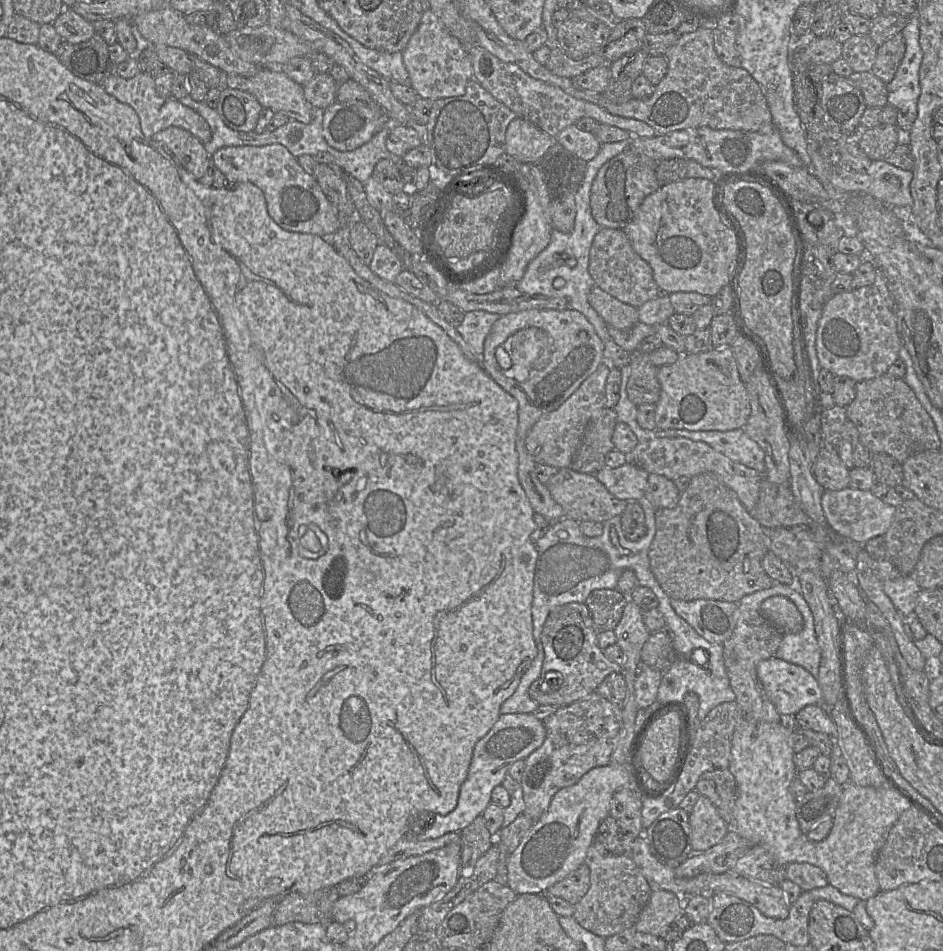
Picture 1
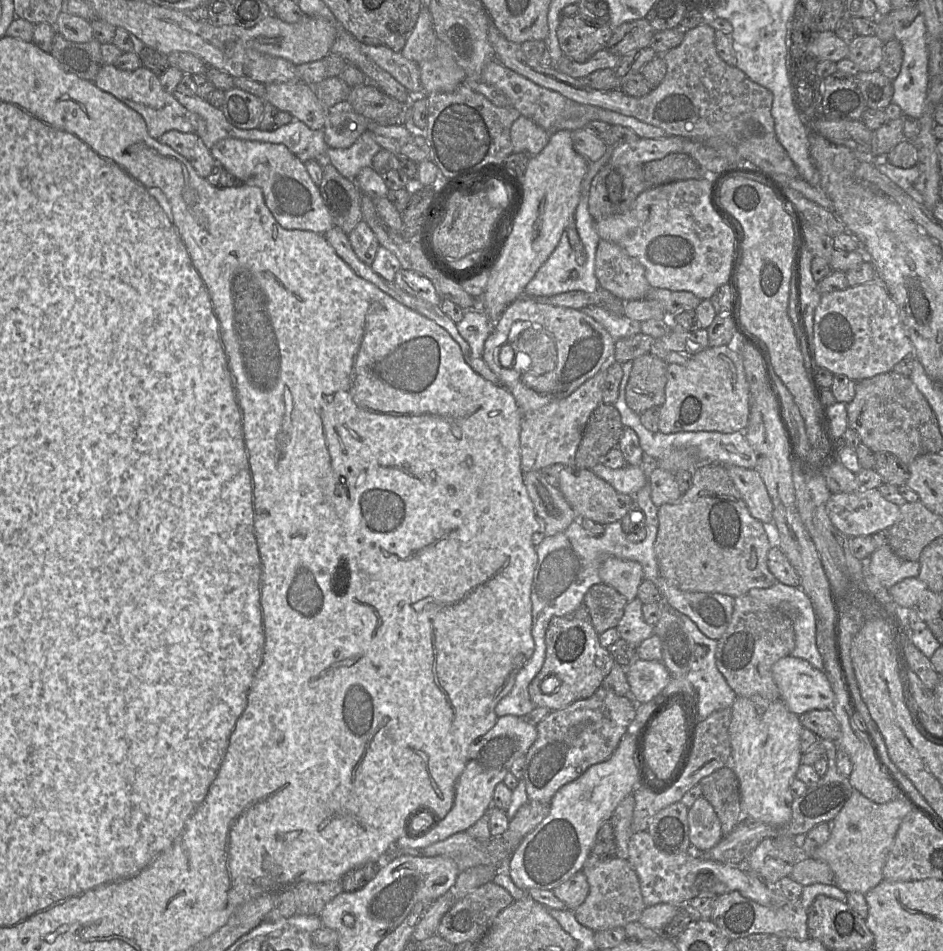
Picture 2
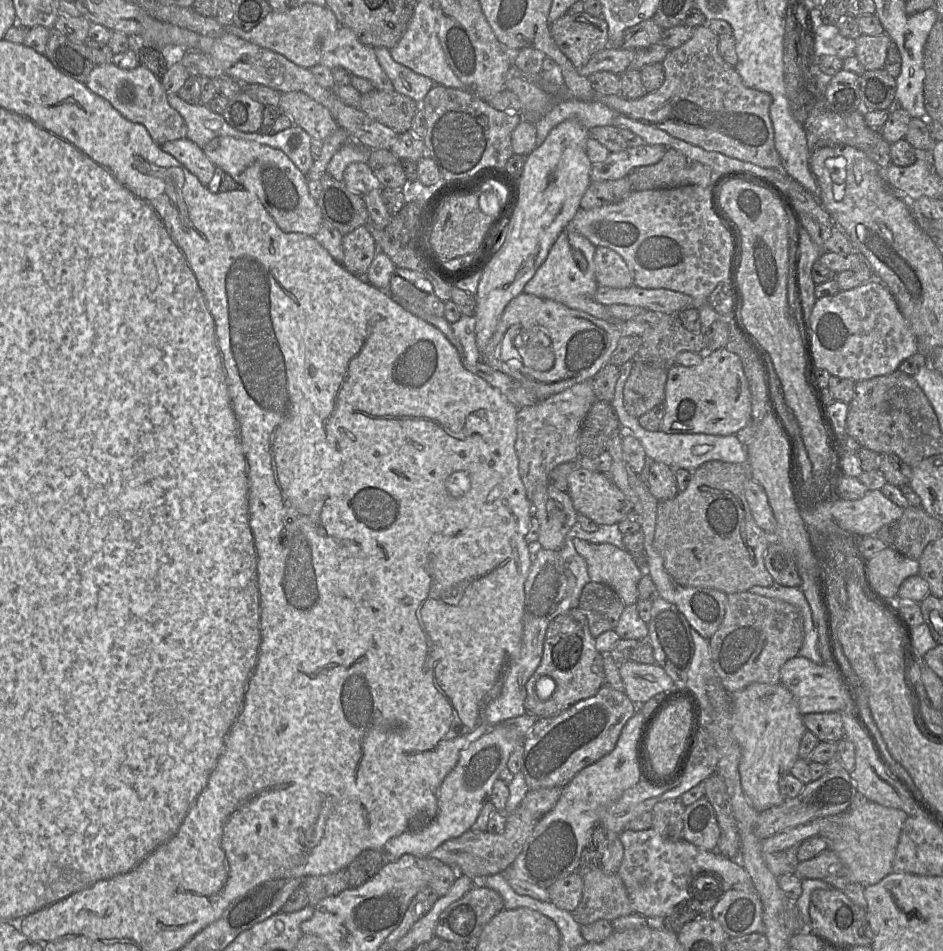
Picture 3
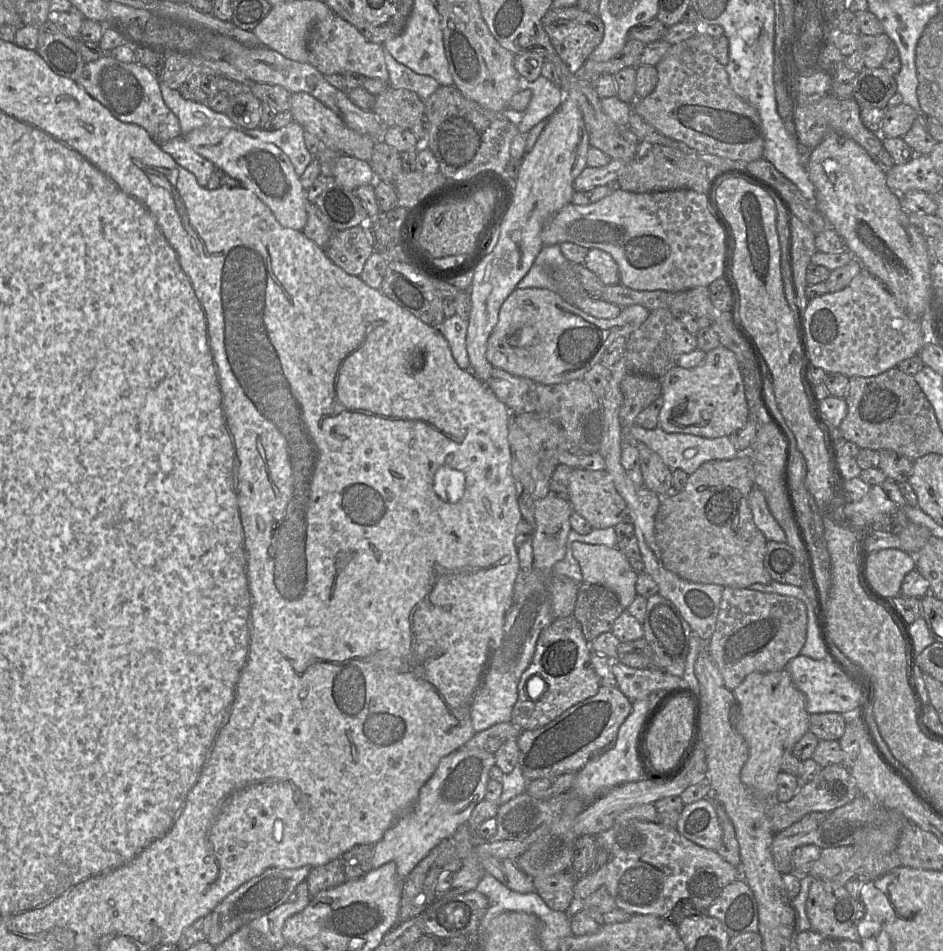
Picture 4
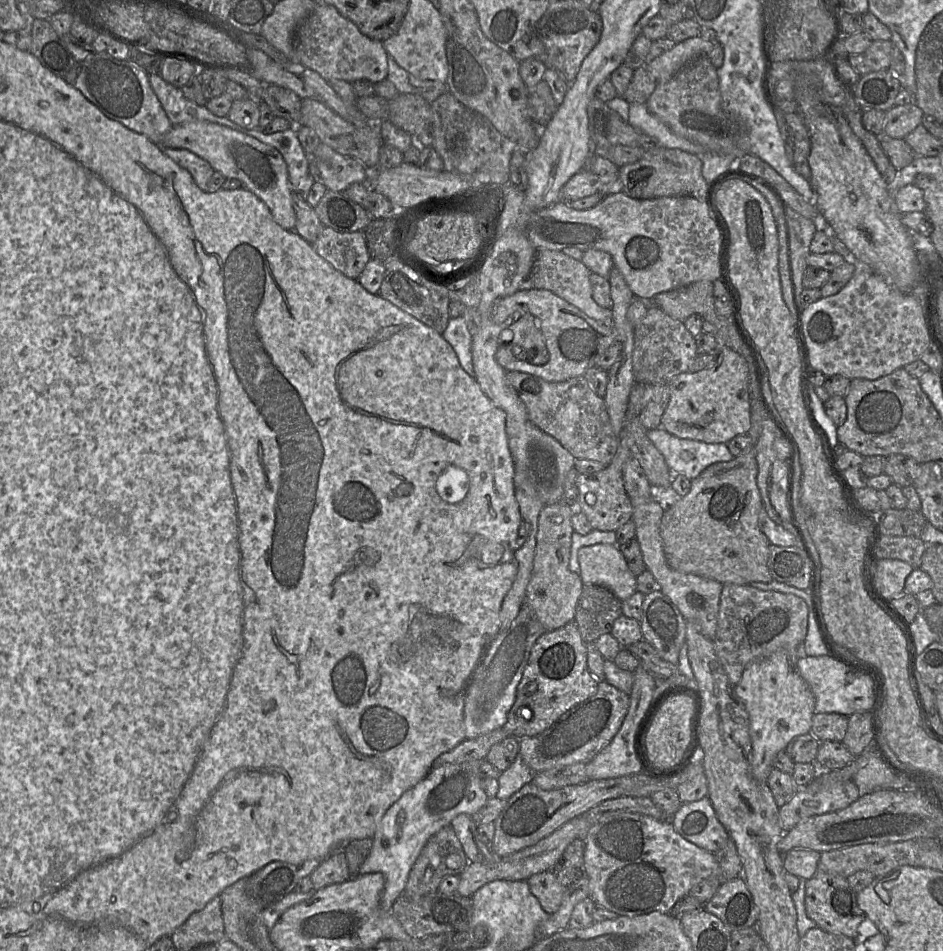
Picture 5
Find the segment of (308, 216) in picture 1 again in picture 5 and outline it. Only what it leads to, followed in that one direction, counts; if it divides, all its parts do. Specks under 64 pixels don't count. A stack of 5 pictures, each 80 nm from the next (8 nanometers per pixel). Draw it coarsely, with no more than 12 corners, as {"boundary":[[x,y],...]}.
{"boundary":[[206,121],[172,126],[186,149],[237,179],[294,230],[287,165],[274,147]]}

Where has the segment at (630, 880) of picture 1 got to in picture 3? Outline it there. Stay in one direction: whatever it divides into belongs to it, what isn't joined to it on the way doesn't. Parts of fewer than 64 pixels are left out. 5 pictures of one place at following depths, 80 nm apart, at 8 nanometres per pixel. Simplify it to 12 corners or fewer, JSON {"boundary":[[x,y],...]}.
{"boundary":[[584,870],[580,925],[634,913],[617,873]]}

